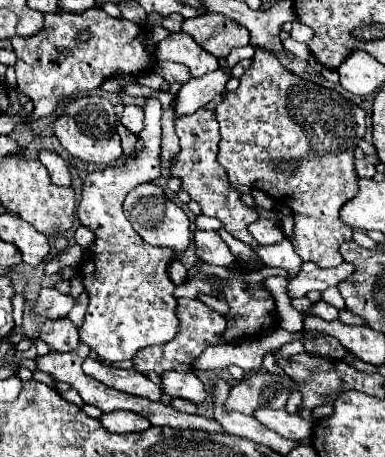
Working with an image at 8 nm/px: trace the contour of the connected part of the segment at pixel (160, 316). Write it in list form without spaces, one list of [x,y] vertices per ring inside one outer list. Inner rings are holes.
[[[147,98],[145,102],[145,130],[139,134],[145,152],[137,152],[133,158],[129,158],[125,164],[107,166],[103,170],[91,172],[85,178],[83,184],[83,196],[77,206],[77,216],[83,226],[91,228],[97,236],[95,244],[85,250],[83,262],[79,264],[79,270],[83,272],[83,284],[89,292],[89,308],[85,312],[85,320],[79,326],[79,338],[85,342],[91,350],[99,354],[99,358],[107,362],[121,362],[129,360],[139,348],[153,346],[153,344],[165,344],[169,342],[175,332],[179,330],[179,320],[175,316],[175,284],[169,280],[167,266],[173,260],[173,250],[167,250],[163,246],[151,246],[147,244],[131,226],[131,222],[123,214],[123,200],[125,196],[143,182],[153,182],[159,176],[159,142],[161,142],[161,104],[155,98]]]

